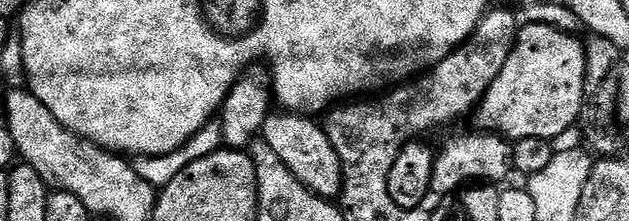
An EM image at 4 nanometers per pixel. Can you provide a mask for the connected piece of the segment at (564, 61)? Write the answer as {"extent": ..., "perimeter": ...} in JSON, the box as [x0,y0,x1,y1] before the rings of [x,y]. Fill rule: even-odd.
{"extent":[477,24,585,142],"perimeter":[[[531,24],[522,26],[515,34],[515,46],[505,59],[505,67],[497,75],[494,83],[488,87],[477,105],[479,121],[484,130],[498,135],[508,142],[536,137],[551,141],[559,137],[571,124],[580,120],[583,112],[585,87],[585,51],[583,41],[575,38],[574,32],[563,32],[549,25]]]}

